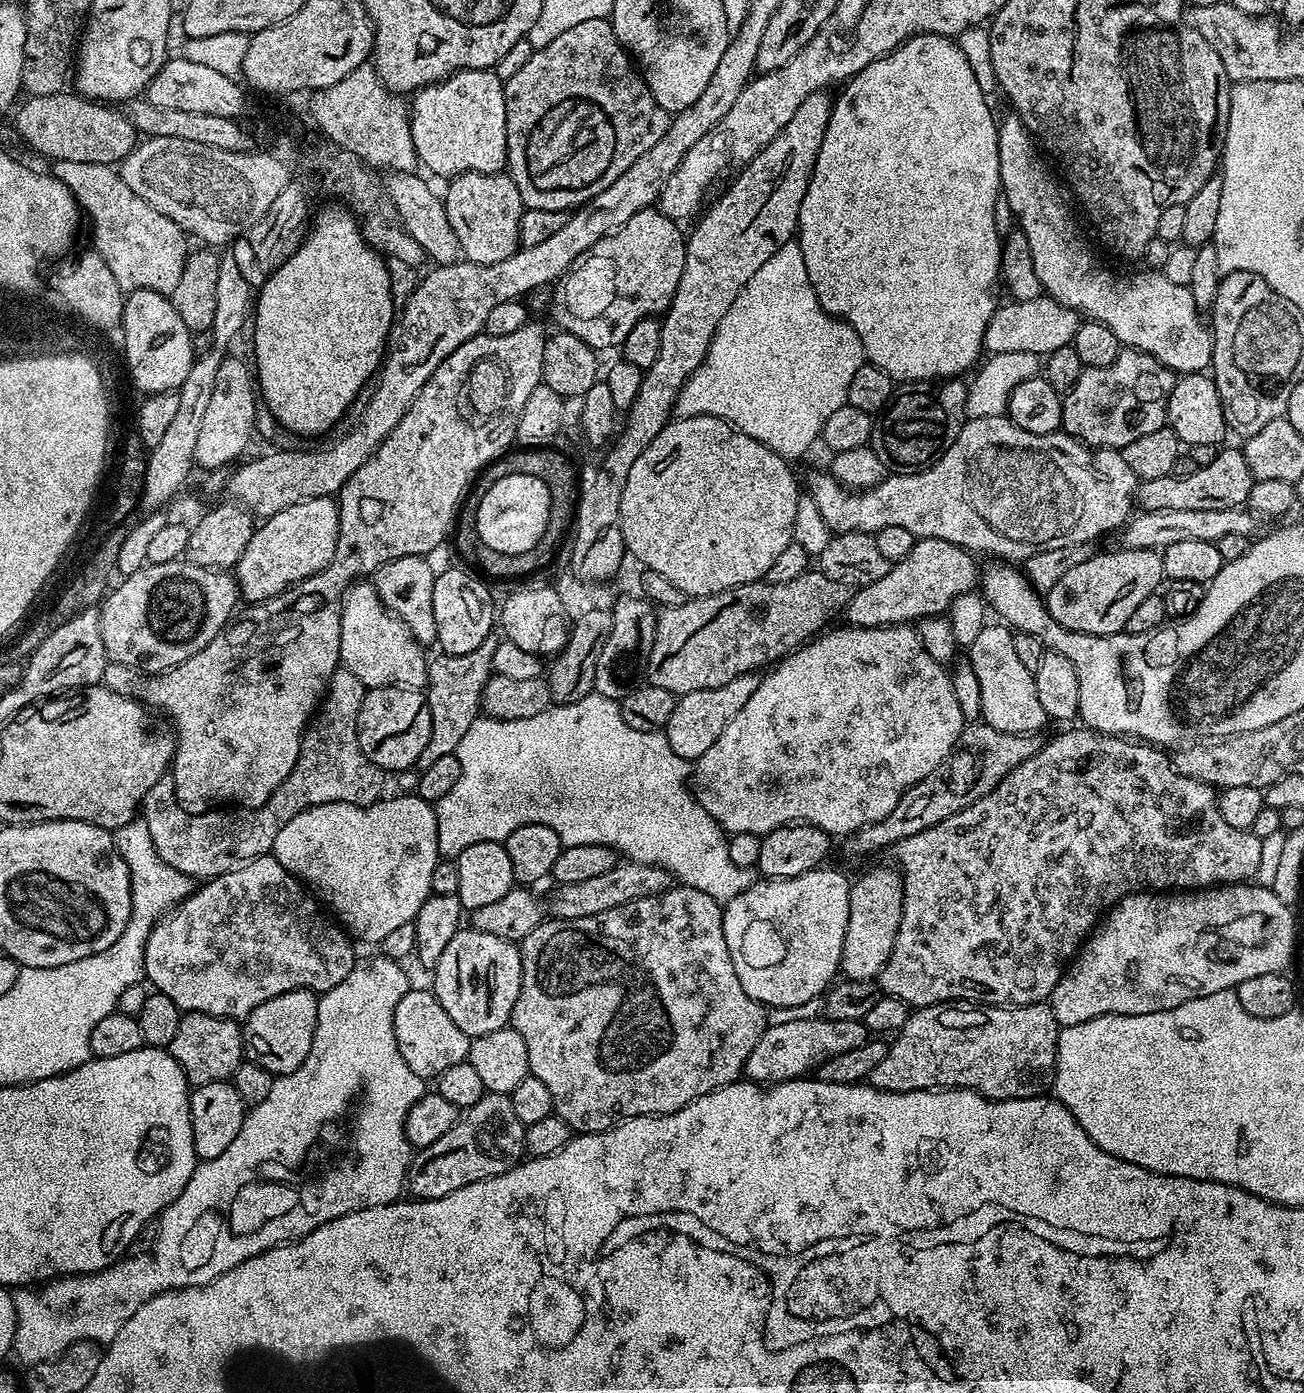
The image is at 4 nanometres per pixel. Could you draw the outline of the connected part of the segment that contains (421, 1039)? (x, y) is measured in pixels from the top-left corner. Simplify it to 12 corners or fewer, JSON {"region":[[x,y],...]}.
{"region":[[412,986],[394,1038],[414,1074],[467,1061],[470,1038],[435,992]]}

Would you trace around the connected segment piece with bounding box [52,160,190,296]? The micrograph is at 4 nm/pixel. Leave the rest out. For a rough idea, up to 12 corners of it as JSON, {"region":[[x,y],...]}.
{"region":[[58,160],[121,292],[170,296],[184,229],[113,165]]}

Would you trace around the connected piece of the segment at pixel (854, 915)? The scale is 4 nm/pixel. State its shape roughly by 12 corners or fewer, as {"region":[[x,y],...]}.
{"region":[[895,867],[851,881],[840,972],[875,981],[897,949]]}

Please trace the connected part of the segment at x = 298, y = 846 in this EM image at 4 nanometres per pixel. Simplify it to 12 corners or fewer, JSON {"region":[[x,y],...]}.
{"region":[[410,792],[295,815],[271,851],[353,938],[431,895],[435,807]]}

